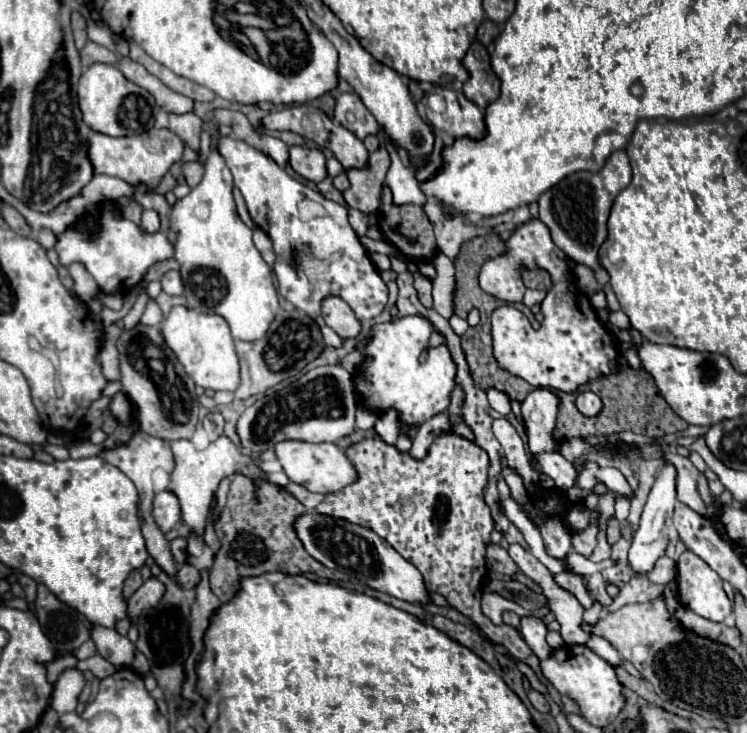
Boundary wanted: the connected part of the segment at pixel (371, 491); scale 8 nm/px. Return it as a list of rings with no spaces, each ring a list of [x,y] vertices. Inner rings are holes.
[[[449,432],[439,434],[427,456],[415,460],[409,452],[399,452],[375,434],[347,448],[347,456],[357,468],[359,480],[341,492],[327,494],[317,506],[317,512],[345,518],[377,532],[423,574],[429,592],[445,596],[449,606],[471,618],[491,642],[503,644],[515,658],[525,660],[531,648],[519,630],[507,624],[495,626],[481,612],[481,582],[487,574],[485,548],[495,528],[491,510],[485,504],[489,478],[487,452],[459,434]]]

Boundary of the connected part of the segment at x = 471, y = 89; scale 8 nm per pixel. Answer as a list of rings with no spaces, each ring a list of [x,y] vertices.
[[[473,50],[467,52],[463,58],[465,68],[469,70],[471,78],[463,84],[463,94],[475,102],[481,110],[485,110],[491,102],[495,102],[501,94],[501,80],[493,74],[491,64],[483,64]]]

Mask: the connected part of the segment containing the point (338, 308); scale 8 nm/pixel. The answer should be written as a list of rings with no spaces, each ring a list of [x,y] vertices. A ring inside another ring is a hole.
[[[329,296],[323,300],[323,318],[329,328],[333,328],[341,338],[357,338],[361,324],[355,312],[341,298]]]

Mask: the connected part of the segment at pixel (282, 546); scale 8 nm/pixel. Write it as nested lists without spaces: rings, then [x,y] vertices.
[[[235,474],[231,478],[231,490],[227,504],[215,522],[215,532],[221,540],[221,550],[215,556],[213,570],[209,574],[213,594],[221,602],[229,602],[245,576],[261,576],[265,572],[283,572],[283,574],[305,574],[313,572],[329,580],[347,580],[343,572],[329,570],[317,560],[313,560],[301,540],[297,540],[293,520],[307,512],[307,508],[293,498],[285,488],[267,482],[265,478],[251,480],[249,476]]]

